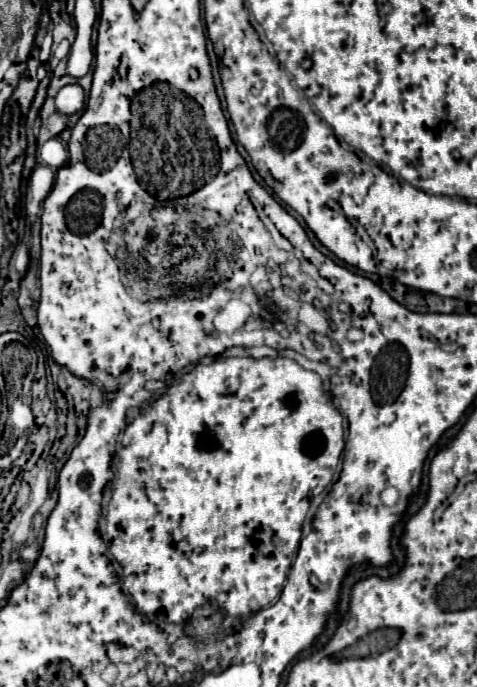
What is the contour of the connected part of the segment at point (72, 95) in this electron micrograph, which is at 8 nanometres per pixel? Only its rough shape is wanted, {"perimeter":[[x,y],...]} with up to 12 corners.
{"perimeter":[[68,84],[56,94],[56,108],[70,116],[82,110],[84,90]]}

